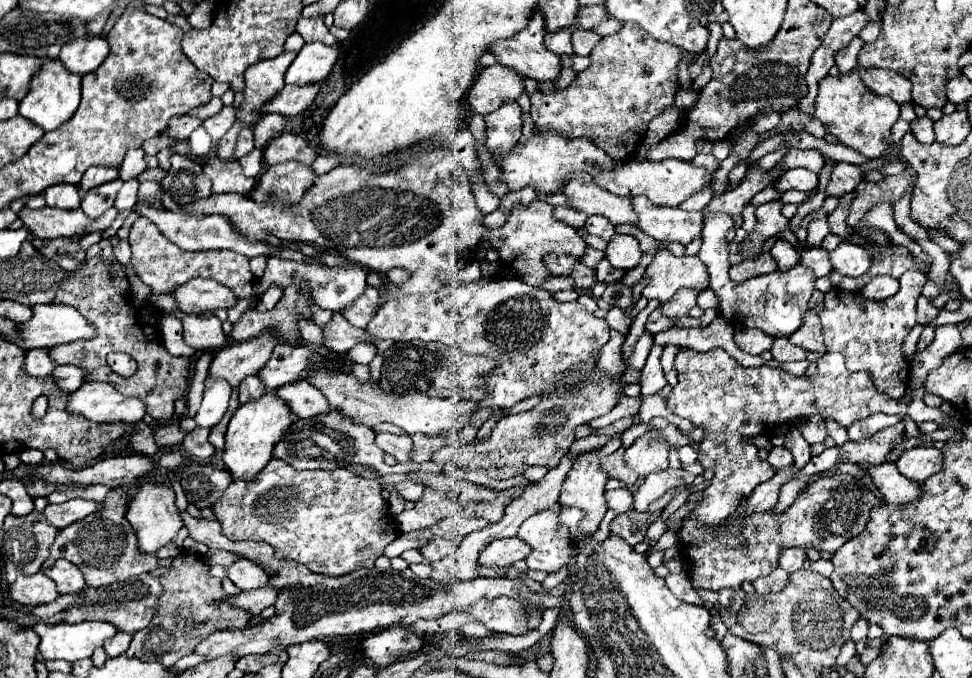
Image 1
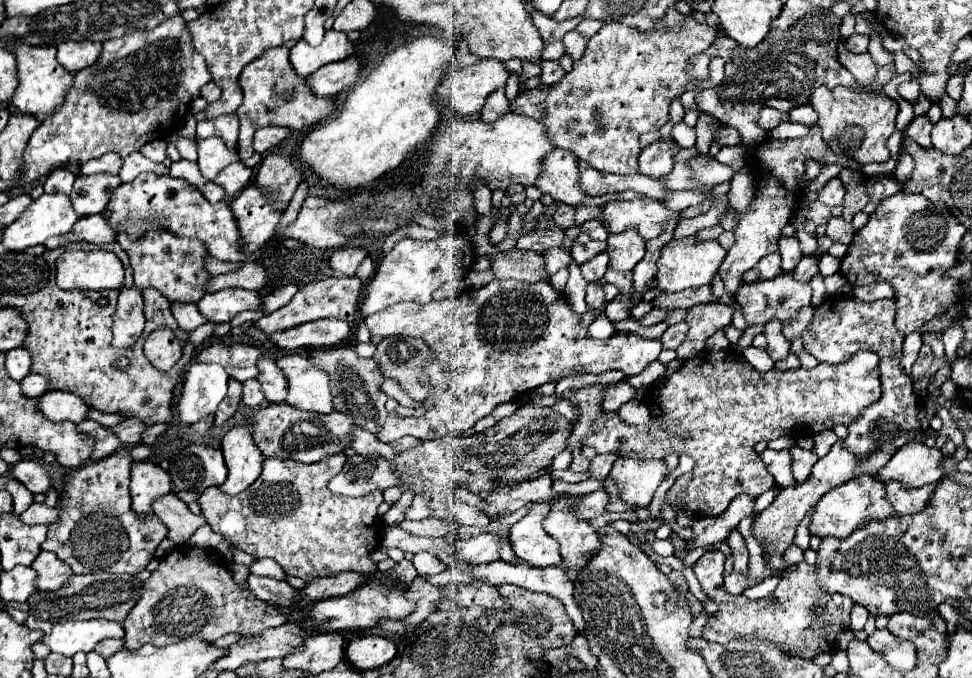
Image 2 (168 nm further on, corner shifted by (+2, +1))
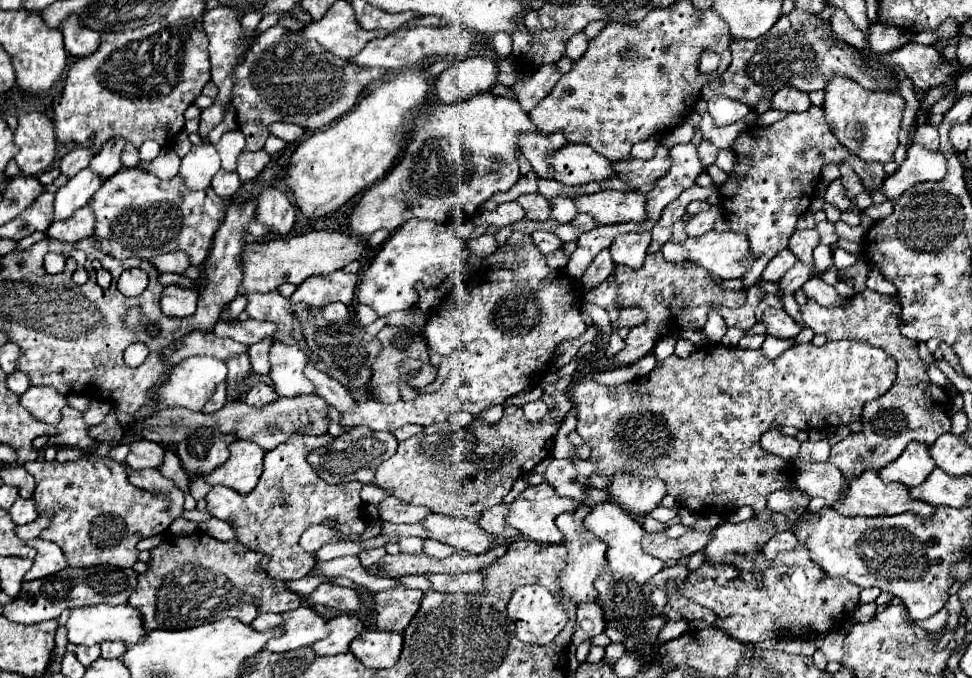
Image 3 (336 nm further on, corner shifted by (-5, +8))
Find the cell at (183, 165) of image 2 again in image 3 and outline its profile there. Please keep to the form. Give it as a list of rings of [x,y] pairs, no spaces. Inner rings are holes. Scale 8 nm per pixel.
[[[218,170],[212,178],[212,188],[220,198],[228,198],[232,196],[238,188],[240,188],[240,178],[236,172],[226,172],[226,170]]]

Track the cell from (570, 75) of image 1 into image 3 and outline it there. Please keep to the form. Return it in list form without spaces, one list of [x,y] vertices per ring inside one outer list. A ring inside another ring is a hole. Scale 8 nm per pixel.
[[[544,64],[536,68],[530,78],[518,80],[512,90],[516,92],[522,110],[530,112],[544,96],[548,96],[550,90],[556,86],[558,78],[562,78],[562,72],[556,68],[556,64]]]

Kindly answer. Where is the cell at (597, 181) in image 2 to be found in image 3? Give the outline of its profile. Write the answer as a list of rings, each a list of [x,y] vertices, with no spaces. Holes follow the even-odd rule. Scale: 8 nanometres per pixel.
[[[568,144],[550,156],[556,180],[568,186],[604,182],[614,178],[614,168],[608,158],[586,144]]]

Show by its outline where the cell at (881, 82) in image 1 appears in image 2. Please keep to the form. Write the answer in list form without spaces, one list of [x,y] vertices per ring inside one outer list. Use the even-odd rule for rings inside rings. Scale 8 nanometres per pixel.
[[[845,41],[837,43],[837,51],[839,51],[839,61],[841,65],[845,65],[845,69],[849,69],[853,73],[853,77],[857,79],[857,83],[861,85],[871,85],[875,79],[875,69],[877,65],[871,61],[869,53],[863,55],[855,55],[845,47]]]

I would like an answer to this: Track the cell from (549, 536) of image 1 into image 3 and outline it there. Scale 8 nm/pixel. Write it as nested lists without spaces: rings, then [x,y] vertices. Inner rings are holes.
[[[546,482],[538,484],[538,486],[528,486],[512,504],[506,516],[506,522],[510,526],[514,526],[524,538],[540,542],[540,544],[560,544],[564,542],[564,536],[560,534],[560,530],[554,524],[554,518],[562,512],[572,512],[576,510],[576,502],[568,500],[568,498],[560,498],[554,494],[554,488],[548,486]]]

